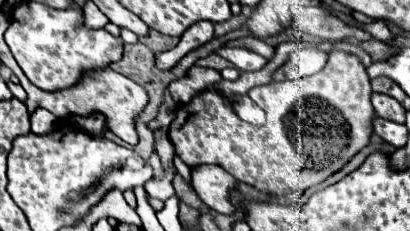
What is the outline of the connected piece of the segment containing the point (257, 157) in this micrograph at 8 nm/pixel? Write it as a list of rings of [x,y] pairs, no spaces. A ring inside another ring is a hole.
[[[333,50],[325,68],[319,74],[301,80],[271,82],[267,86],[257,86],[249,90],[249,98],[265,110],[267,122],[263,126],[251,126],[239,120],[219,92],[203,90],[189,104],[177,108],[177,116],[169,128],[169,138],[175,146],[177,156],[189,168],[197,168],[201,164],[217,164],[225,172],[233,174],[235,180],[245,182],[263,194],[295,194],[295,198],[301,198],[307,188],[317,186],[331,174],[339,172],[357,152],[361,152],[369,144],[375,116],[375,110],[371,106],[371,94],[371,82],[359,58],[347,52]]]

